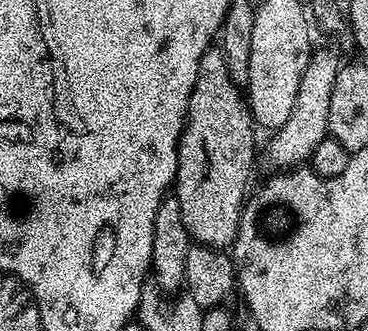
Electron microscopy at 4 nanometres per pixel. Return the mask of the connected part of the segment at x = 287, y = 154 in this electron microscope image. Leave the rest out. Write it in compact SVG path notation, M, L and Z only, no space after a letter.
M313 48L310 59L306 63L306 71L302 71L302 80L298 83L298 95L294 98L294 107L290 111L289 117L286 118L286 123L282 123L280 129L275 130L271 134L272 137L268 141L268 146L263 146L262 153L268 156L268 161L276 171L284 171L289 167L300 167L311 158L314 147L318 147L318 143L322 143L322 139L328 136L328 124L330 123L330 91L334 91L334 79L338 75L342 64L341 54L335 48L320 49Z

